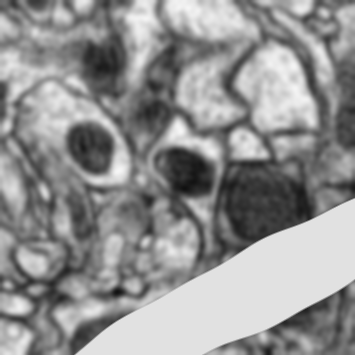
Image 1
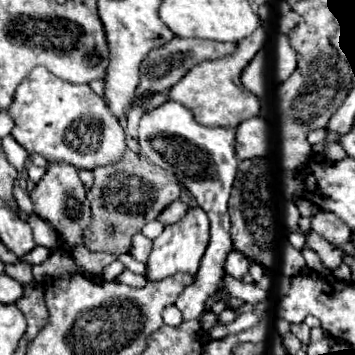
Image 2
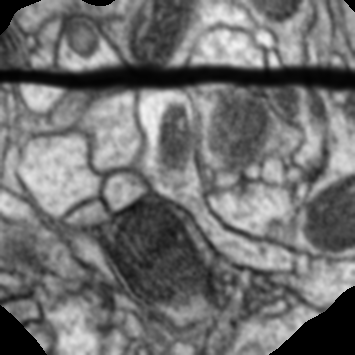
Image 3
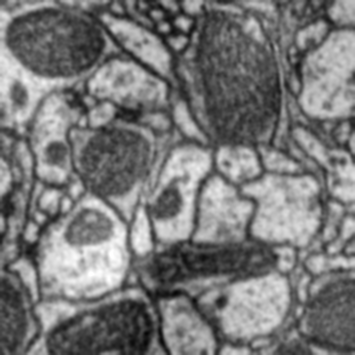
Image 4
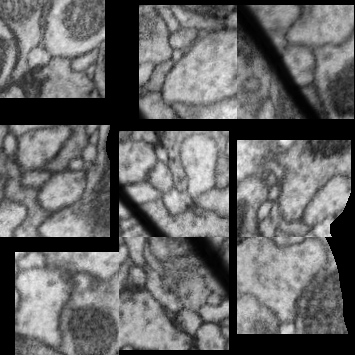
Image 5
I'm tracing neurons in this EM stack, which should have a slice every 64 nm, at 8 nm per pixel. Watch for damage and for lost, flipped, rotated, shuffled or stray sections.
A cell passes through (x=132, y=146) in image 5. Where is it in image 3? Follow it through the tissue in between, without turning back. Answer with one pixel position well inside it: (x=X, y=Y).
(x=250, y=209)

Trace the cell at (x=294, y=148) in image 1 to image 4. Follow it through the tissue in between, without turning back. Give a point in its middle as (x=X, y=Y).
(x=274, y=159)

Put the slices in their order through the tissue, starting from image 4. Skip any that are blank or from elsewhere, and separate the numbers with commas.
4, 3, 2, 1, 5

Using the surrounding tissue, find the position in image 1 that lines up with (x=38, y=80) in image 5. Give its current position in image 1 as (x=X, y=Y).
(x=138, y=202)

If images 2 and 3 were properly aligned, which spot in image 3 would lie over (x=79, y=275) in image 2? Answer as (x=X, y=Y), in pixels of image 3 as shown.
(x=329, y=147)

